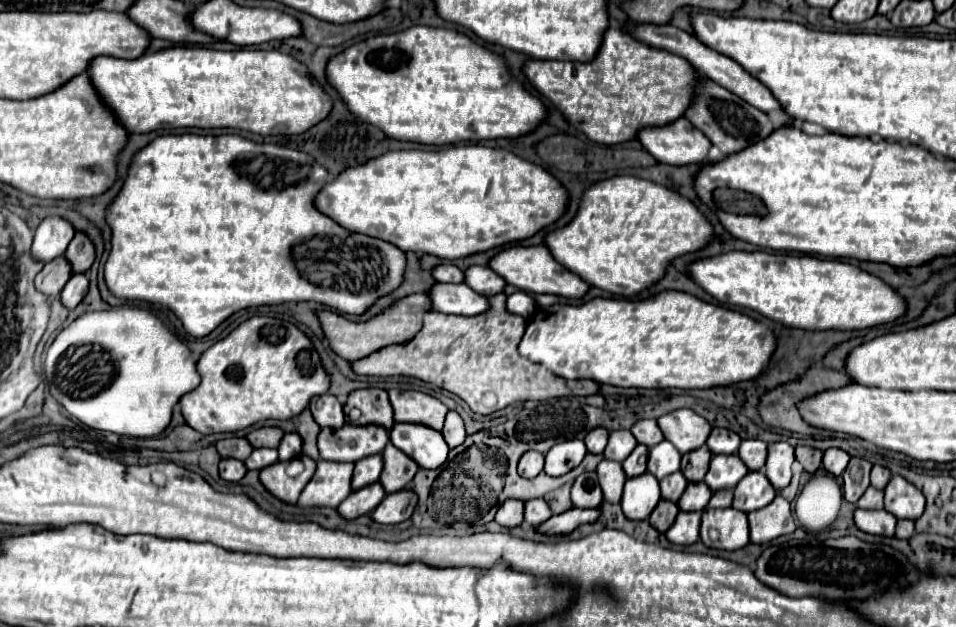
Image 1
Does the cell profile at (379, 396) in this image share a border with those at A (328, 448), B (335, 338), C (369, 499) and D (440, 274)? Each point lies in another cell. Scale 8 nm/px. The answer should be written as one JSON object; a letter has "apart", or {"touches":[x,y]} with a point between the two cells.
{"A":{"touches":[369,424]},"B":"apart","C":"apart","D":"apart"}

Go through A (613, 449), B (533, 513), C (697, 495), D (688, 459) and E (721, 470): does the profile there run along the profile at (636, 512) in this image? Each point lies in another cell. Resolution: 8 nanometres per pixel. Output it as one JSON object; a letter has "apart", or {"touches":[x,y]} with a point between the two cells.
{"A":"apart","B":"apart","C":"apart","D":"apart","E":"apart"}

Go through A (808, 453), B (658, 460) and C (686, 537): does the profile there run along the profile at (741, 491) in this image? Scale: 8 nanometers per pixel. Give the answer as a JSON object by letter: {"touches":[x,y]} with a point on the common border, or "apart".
{"A":"apart","B":"apart","C":"apart"}

